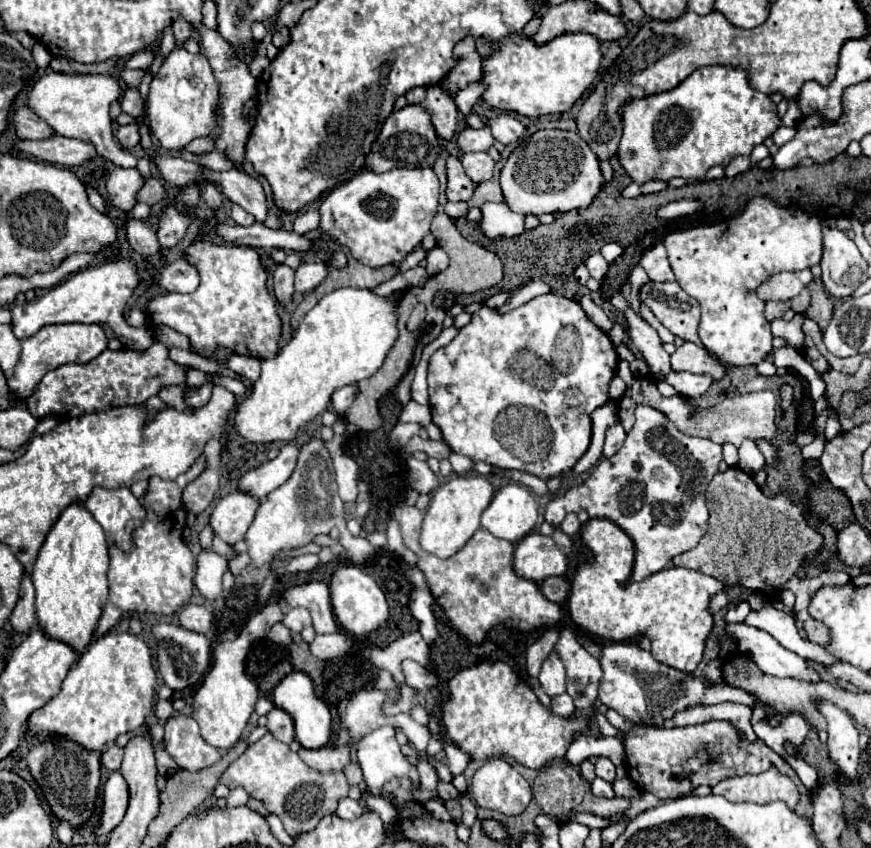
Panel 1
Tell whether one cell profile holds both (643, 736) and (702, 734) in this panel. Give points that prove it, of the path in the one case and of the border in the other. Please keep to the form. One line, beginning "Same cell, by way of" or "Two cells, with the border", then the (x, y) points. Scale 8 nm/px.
Same cell, by way of (672, 736)

